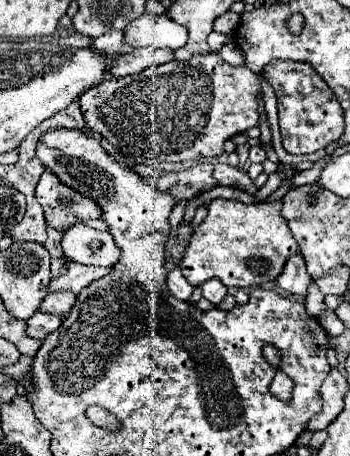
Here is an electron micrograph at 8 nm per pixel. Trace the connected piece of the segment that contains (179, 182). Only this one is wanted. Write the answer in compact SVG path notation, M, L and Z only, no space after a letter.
M197 164L189 170L181 172L165 172L163 178L157 180L157 188L171 194L175 200L193 198L199 190L211 190L215 186L211 164Z

